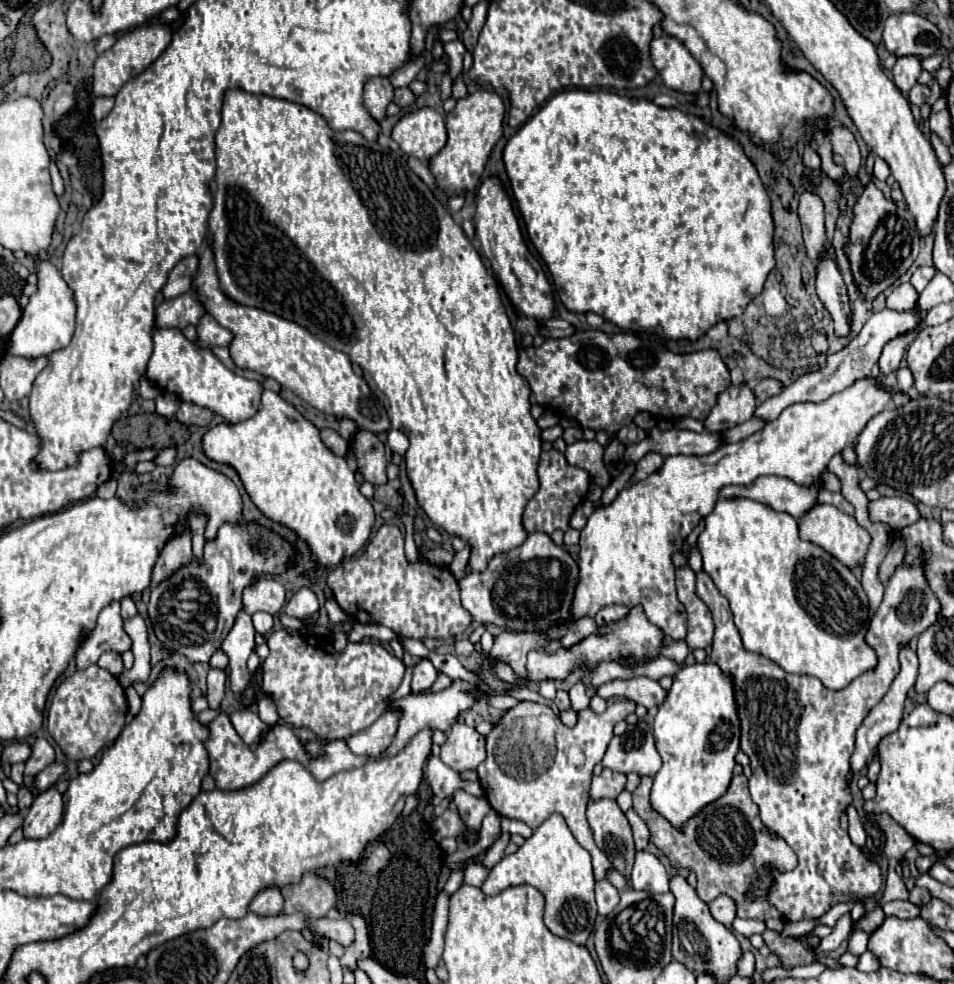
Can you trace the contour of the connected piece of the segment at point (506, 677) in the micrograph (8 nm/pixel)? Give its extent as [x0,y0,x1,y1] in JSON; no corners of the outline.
[491,662,517,684]

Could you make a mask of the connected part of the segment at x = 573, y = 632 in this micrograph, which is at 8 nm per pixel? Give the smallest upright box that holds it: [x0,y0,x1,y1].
[559,618,599,648]

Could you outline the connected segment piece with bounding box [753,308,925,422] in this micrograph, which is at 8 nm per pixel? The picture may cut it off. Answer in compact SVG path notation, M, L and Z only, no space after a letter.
M885 308L885 310L873 314L873 316L867 320L867 324L861 328L861 332L859 332L843 350L827 356L827 364L825 364L823 368L799 376L799 378L797 378L793 384L789 384L779 396L773 396L771 400L761 402L761 404L757 406L757 410L755 410L753 416L771 422L771 420L775 420L775 418L777 418L787 406L791 406L791 404L797 404L797 402L813 402L813 404L825 402L825 400L831 398L833 394L849 388L855 380L859 380L859 378L863 378L863 376L869 376L871 370L873 370L873 366L877 364L877 360L879 360L879 356L881 356L883 346L885 346L891 338L895 338L895 336L899 336L899 334L903 334L903 332L915 330L923 318L925 318L923 312L913 312L913 310L895 312L895 310L887 310L887 308Z

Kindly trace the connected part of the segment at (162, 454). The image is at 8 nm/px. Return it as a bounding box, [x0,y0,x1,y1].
[155,448,176,466]

